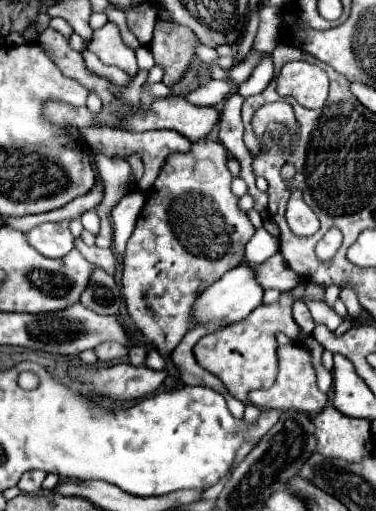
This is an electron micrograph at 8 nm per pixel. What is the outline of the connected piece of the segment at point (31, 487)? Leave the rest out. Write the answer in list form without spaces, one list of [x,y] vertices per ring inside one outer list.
[[[36,469],[36,471],[26,471],[26,473],[20,477],[20,481],[18,481],[18,489],[20,489],[22,493],[38,493],[40,487],[42,487],[44,477],[46,477],[44,471],[38,471],[38,469]]]

